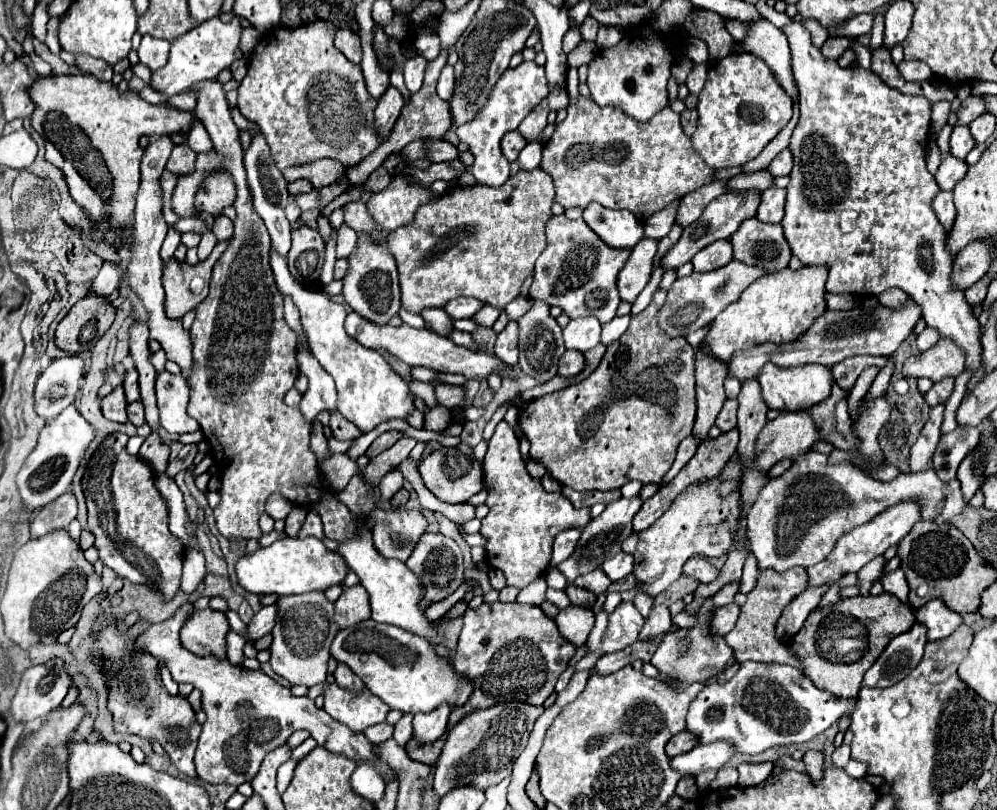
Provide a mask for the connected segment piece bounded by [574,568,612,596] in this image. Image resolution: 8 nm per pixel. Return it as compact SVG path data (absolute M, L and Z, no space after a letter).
M596 568L596 570L592 570L592 572L584 574L584 576L578 576L574 580L574 586L586 588L586 590L594 592L596 596L606 591L611 583L611 580L606 576L602 568Z

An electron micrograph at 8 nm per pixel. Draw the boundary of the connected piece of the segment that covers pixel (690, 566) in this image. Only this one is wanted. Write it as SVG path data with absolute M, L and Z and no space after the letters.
M690 558L682 566L682 574L692 576L692 578L706 584L706 582L712 582L718 576L718 570L706 558Z

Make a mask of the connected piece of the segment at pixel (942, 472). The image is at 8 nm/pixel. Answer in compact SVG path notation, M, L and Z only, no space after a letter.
M958 426L956 430L942 434L936 446L936 452L932 456L932 466L938 478L942 482L954 480L960 462L978 444L980 444L980 432L974 432L974 428L968 428L968 426Z

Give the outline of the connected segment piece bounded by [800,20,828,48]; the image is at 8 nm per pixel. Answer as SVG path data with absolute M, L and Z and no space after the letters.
M800 20L800 22L802 22L802 26L810 32L810 36L812 36L812 44L814 44L816 48L820 48L820 46L824 44L824 40L828 38L826 30L824 30L816 20Z

